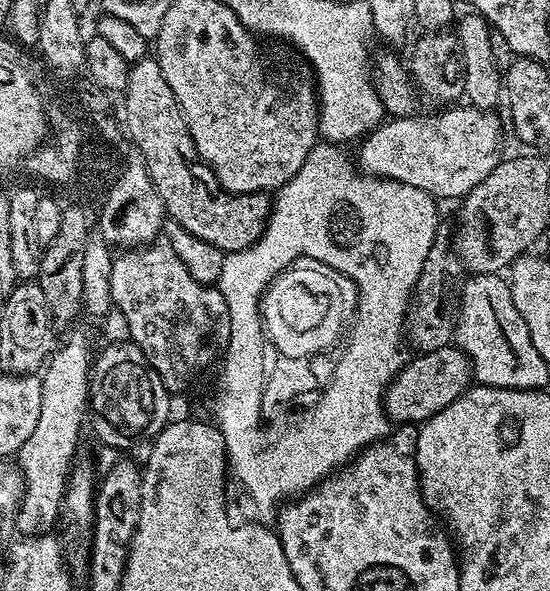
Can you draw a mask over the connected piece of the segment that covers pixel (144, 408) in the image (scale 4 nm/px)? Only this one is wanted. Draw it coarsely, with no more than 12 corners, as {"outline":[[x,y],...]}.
{"outline":[[132,342],[96,353],[93,432],[132,450],[170,423],[171,394]]}

